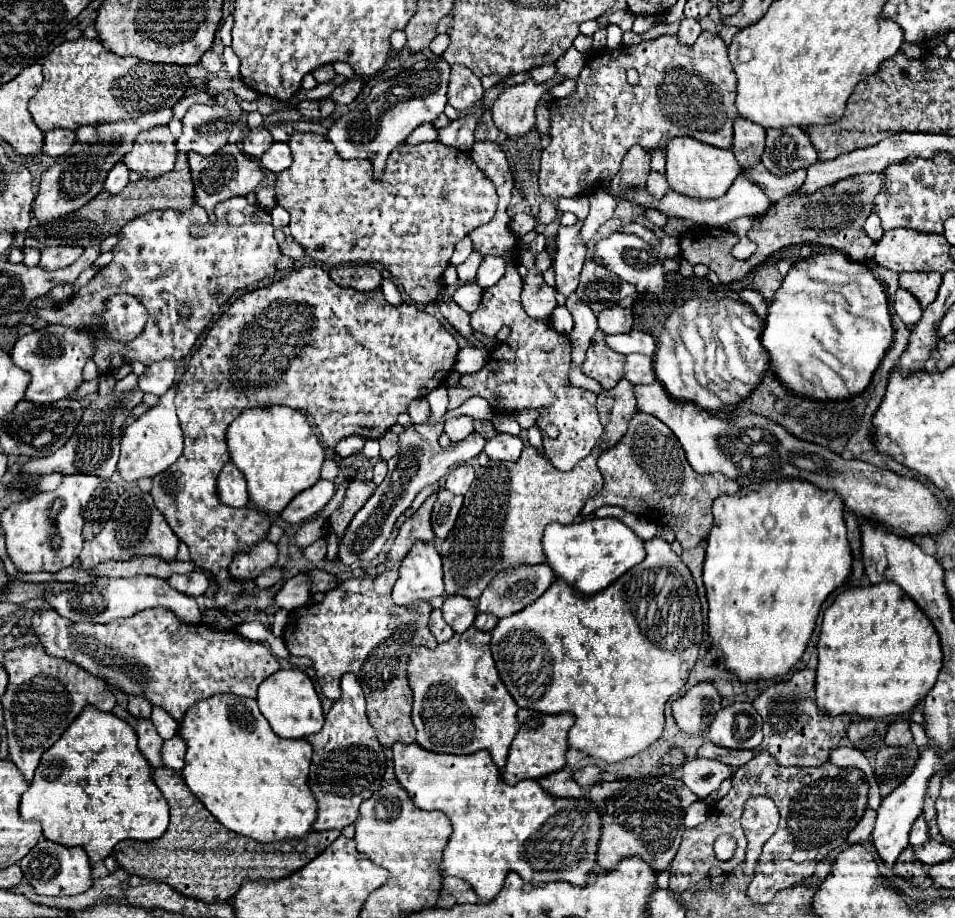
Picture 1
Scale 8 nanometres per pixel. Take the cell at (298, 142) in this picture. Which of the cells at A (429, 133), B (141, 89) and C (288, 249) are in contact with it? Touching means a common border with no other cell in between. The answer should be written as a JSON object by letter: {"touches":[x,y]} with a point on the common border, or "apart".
{"A":{"touches":[419,143]},"B":"apart","C":{"touches":[298,244]}}

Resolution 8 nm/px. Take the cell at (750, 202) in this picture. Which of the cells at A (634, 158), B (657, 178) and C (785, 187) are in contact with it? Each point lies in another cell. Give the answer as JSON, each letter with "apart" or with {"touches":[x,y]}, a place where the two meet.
{"A":{"touches":[629,187]},"B":{"touches":[654,195]},"C":{"touches":[756,185]}}

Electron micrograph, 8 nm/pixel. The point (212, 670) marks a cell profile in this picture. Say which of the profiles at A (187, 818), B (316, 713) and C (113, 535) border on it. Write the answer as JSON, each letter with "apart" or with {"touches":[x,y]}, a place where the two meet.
{"A":"apart","B":{"touches":[264,680]},"C":"apart"}

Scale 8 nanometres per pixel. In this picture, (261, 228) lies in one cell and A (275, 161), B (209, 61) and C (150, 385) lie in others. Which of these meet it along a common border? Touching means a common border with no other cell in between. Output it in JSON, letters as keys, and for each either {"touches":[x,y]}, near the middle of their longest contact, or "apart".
{"A":"apart","B":"apart","C":{"touches":[163,359]}}

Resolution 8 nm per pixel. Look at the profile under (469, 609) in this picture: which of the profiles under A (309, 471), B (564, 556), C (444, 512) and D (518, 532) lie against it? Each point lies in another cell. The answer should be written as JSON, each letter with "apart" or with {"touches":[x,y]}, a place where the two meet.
{"A":"apart","B":"apart","C":"apart","D":{"touches":[461,595]}}

